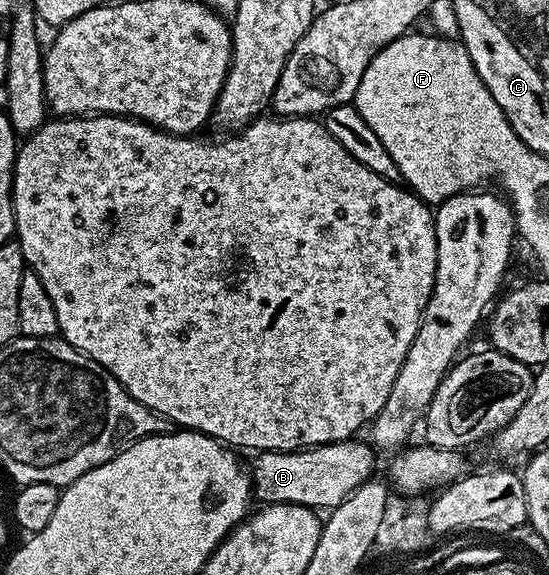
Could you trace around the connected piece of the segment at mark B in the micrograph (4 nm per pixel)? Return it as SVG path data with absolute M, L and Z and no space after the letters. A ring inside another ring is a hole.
M348 440L311 446L308 450L261 450L249 462L253 494L260 503L292 502L298 506L340 506L375 470L376 451L366 441Z

